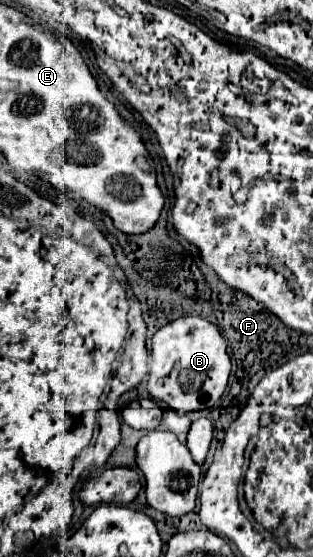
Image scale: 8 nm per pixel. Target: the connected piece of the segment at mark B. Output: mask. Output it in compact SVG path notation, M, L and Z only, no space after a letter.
M198 316L180 317L166 323L152 335L152 363L148 391L178 413L210 409L226 391L230 375L230 357L216 325Z

